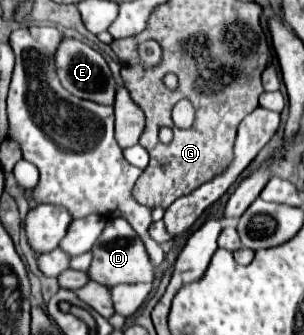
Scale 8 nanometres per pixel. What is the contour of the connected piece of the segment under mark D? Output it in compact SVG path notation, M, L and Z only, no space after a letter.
M109 219L105 225L105 231L99 235L91 253L93 253L93 261L91 261L91 267L87 269L87 275L89 279L105 287L115 287L119 283L151 283L153 281L153 265L147 257L147 251L125 219Z

